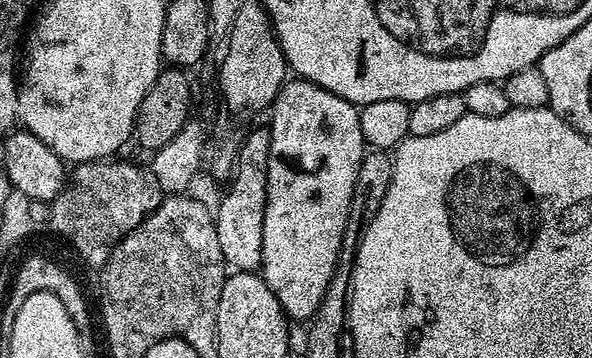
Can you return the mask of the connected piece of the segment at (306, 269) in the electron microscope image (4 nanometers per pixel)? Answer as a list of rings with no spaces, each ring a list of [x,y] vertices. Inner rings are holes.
[[[300,79],[286,80],[274,98],[271,108],[268,110],[269,122],[269,158],[267,159],[267,187],[265,188],[265,210],[263,211],[263,255],[261,256],[260,275],[267,283],[267,287],[275,295],[275,299],[281,304],[281,310],[285,312],[286,318],[294,322],[308,322],[313,314],[317,312],[317,307],[322,298],[330,290],[329,280],[333,277],[333,272],[337,269],[337,251],[341,239],[345,235],[345,224],[349,221],[349,207],[355,203],[355,190],[357,188],[357,172],[361,166],[361,160],[365,158],[367,146],[363,139],[363,131],[359,131],[359,109],[352,105],[347,99],[327,91],[310,81]]]

